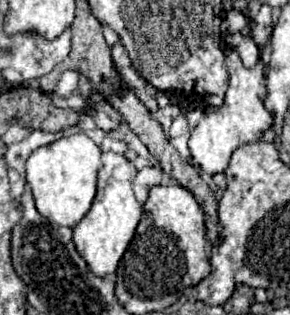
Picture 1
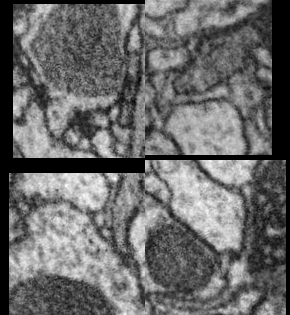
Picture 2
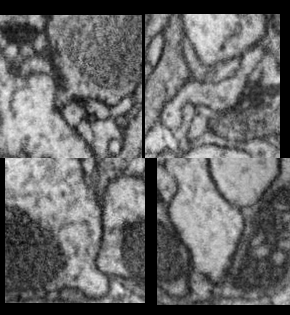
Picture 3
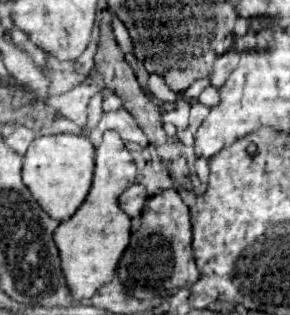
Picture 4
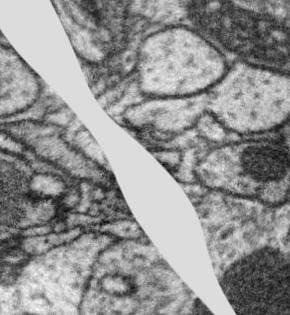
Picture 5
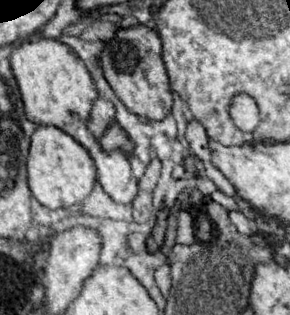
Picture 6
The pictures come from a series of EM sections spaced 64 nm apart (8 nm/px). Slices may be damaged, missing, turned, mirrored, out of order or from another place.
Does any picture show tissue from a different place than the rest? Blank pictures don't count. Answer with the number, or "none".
none

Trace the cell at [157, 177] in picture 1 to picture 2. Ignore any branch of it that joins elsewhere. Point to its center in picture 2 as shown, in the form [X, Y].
[151, 183]

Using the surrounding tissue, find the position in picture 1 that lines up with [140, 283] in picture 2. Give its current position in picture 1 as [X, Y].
[206, 249]

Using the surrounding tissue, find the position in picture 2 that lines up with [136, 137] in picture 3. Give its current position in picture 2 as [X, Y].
[141, 130]

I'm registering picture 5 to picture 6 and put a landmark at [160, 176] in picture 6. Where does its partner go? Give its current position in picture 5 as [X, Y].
[107, 175]

